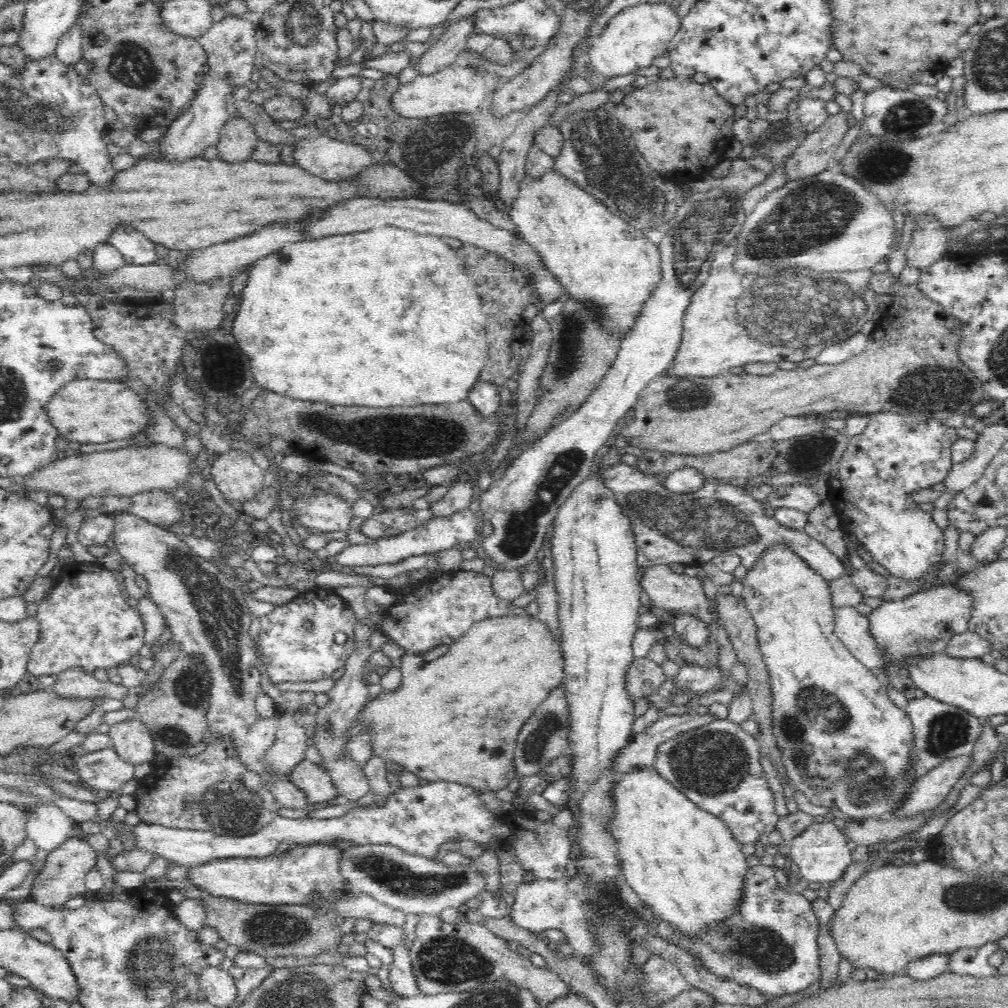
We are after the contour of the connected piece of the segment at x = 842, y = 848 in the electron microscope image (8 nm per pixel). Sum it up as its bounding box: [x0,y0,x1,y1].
[789,819,855,886]

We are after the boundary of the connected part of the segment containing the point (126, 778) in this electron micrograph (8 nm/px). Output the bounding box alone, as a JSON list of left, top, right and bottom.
[74,746,134,792]

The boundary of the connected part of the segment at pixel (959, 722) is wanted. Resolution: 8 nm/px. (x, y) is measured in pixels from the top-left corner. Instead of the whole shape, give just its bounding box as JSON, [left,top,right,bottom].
[906,696,984,774]

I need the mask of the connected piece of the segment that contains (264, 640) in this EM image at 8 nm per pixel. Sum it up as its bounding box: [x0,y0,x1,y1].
[258,586,358,685]

